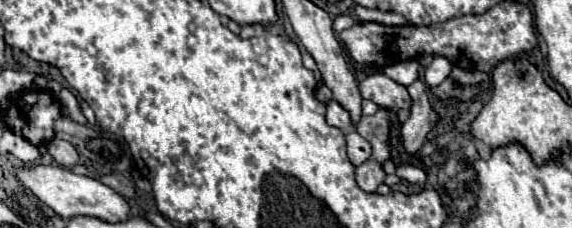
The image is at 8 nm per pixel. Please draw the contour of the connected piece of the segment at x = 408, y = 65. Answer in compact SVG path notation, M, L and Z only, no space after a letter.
M406 60L406 62L386 66L384 74L390 76L392 80L396 80L402 86L410 86L414 80L420 78L420 66L418 66L416 60Z

